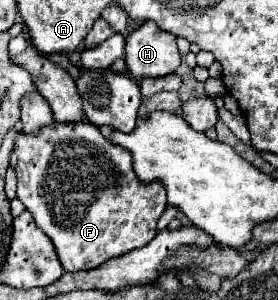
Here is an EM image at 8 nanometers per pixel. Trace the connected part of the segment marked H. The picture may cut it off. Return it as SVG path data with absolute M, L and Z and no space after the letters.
M146 21L128 33L124 61L134 79L174 73L180 65L176 37L164 33L154 21Z

